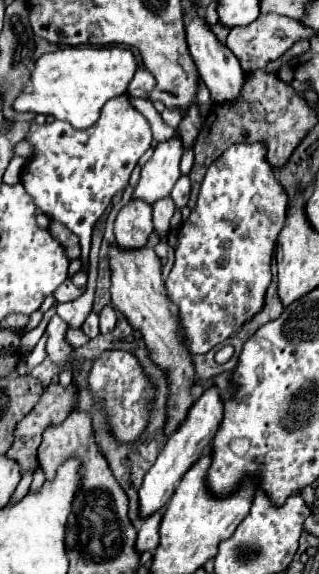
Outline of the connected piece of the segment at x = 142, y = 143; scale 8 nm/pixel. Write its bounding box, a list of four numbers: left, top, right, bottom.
[21,95,151,272]

